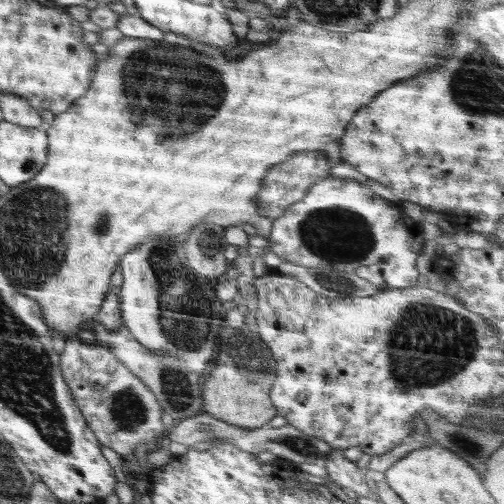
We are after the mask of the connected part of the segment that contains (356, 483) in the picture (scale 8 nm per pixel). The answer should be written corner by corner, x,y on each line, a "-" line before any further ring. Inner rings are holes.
334,448
328,454
324,466
330,475
329,478
336,485
354,491
360,497
375,498
366,482
365,472
360,470
356,463
346,459
342,449

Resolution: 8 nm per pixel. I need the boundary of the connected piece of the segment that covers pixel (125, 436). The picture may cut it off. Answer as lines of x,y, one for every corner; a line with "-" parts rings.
72,335
65,340
65,347
59,359
64,380
74,396
75,403
101,446
112,448
124,459
131,459
136,446
142,444
154,448
159,444
165,430
162,425
163,408
146,384
132,374
106,345
88,343
79,336

